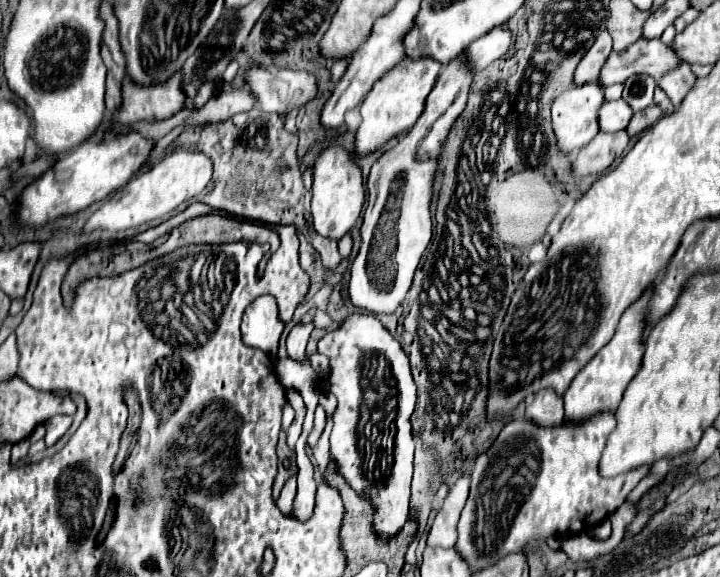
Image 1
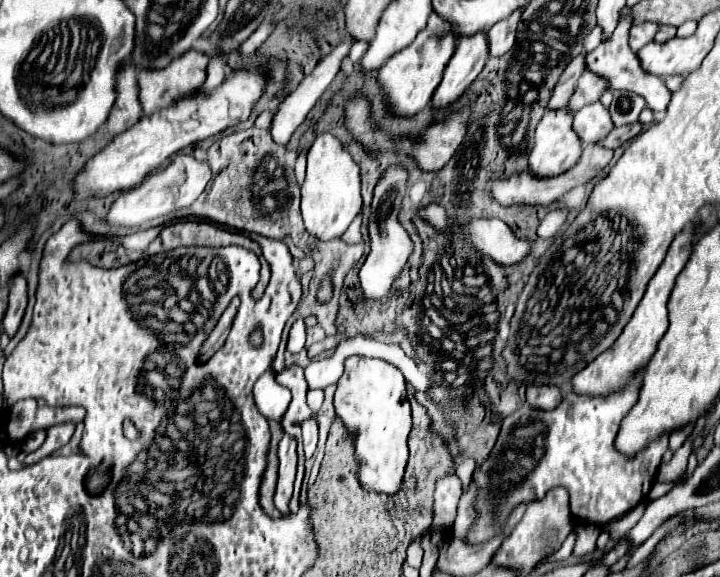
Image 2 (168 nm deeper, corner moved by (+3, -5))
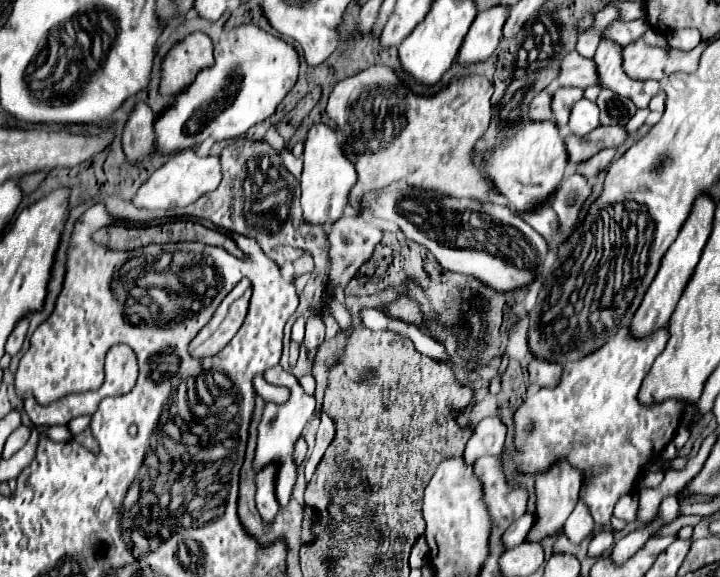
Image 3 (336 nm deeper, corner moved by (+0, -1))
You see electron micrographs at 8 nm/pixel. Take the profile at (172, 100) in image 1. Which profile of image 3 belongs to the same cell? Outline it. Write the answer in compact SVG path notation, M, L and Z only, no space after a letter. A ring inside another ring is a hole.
M193 32L177 42L161 64L161 96L175 96L203 70L213 66L213 42L203 32Z

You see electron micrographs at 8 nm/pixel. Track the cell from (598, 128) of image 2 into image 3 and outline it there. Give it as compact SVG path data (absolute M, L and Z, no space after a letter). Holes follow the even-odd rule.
M579 100L573 106L571 118L569 118L569 128L573 134L583 136L589 134L599 126L599 108L595 102L589 100Z

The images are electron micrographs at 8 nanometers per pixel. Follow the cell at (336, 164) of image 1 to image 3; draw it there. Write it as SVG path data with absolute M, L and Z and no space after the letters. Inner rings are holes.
M313 124L305 138L303 152L303 174L301 174L301 206L307 222L329 228L331 222L343 216L345 206L349 204L349 192L357 182L357 172L353 164L345 158L337 134L325 124Z

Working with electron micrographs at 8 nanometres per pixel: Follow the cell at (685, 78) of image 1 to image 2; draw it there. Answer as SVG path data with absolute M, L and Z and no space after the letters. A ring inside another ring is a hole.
M624 18L616 26L614 34L610 34L610 42L602 42L596 50L586 54L586 64L592 72L604 76L612 90L630 90L630 92L640 94L646 100L646 104L654 110L654 120L662 120L666 114L666 106L672 98L672 92L666 90L664 78L658 78L654 74L646 74L646 70L642 70L642 64L638 62L636 54L628 46L628 30L630 30L630 18Z

